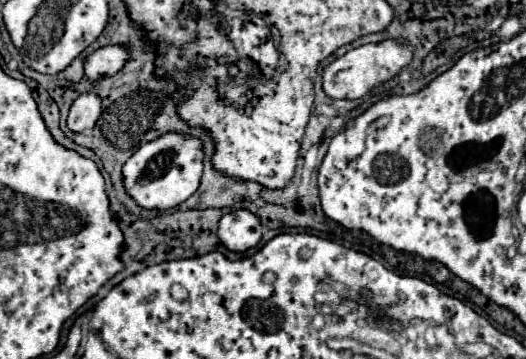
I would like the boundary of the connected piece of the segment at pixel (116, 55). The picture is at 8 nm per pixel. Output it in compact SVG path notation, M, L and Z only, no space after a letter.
M126 44L104 46L104 48L96 50L92 56L88 56L88 60L84 64L86 76L90 80L100 80L100 78L112 76L124 68L128 58L130 58L130 54L128 54Z

